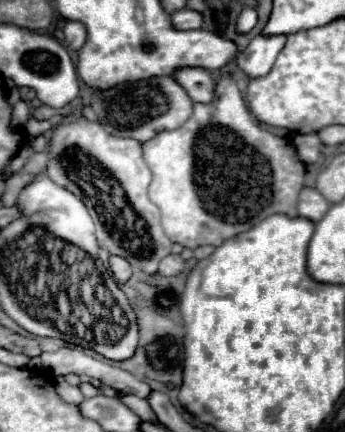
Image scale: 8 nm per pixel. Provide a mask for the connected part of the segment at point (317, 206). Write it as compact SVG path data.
M302 188L298 198L298 216L306 216L306 220L320 222L328 212L328 200L316 188Z

